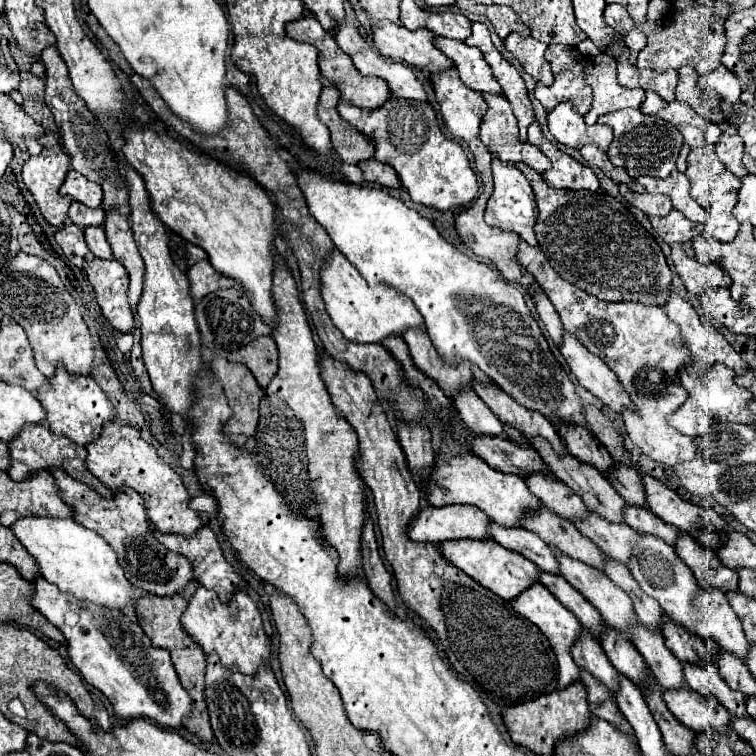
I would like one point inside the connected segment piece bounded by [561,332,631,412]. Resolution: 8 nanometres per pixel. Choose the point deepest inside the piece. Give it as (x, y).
(592, 373)

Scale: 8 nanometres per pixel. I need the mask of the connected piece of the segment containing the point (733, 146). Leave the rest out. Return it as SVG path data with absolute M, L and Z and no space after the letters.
M721 134L719 142L717 142L717 156L719 160L735 174L735 176L745 176L747 170L741 164L741 156L743 156L743 144L739 136L729 136L729 134Z

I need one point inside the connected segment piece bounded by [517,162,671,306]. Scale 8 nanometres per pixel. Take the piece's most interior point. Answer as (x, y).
(590, 241)

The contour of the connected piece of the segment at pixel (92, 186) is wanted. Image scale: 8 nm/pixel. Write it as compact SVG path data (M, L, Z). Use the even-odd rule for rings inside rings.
M69 170L63 186L61 186L61 194L71 196L77 202L83 202L89 208L101 208L103 204L103 190L99 184L87 180L83 174L79 174L77 170Z

